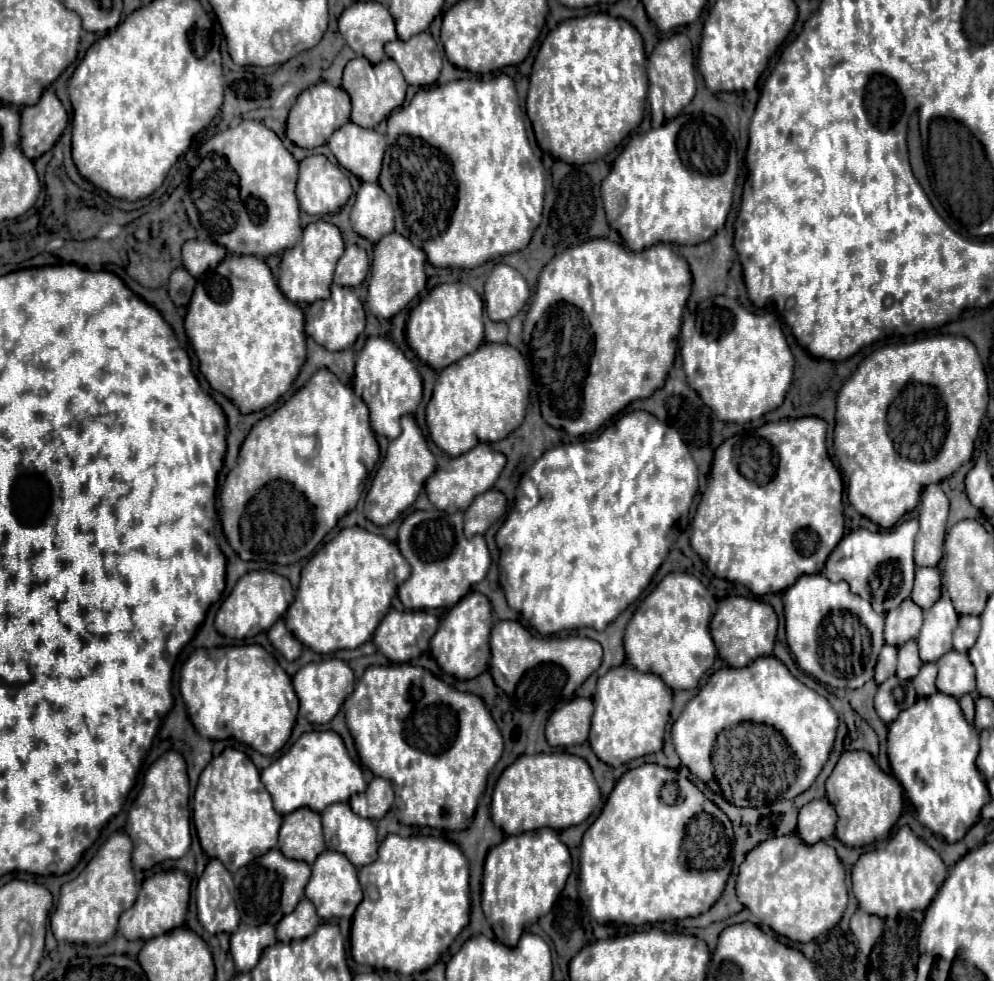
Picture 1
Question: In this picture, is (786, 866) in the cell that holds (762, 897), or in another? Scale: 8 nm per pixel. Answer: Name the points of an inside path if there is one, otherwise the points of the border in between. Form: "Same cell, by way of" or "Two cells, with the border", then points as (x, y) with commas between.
Same cell, by way of (772, 893), (782, 882)

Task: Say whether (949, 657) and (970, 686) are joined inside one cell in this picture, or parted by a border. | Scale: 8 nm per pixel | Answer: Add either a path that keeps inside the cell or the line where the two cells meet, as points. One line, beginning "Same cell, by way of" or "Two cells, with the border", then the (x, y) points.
Same cell, by way of (962, 666)

